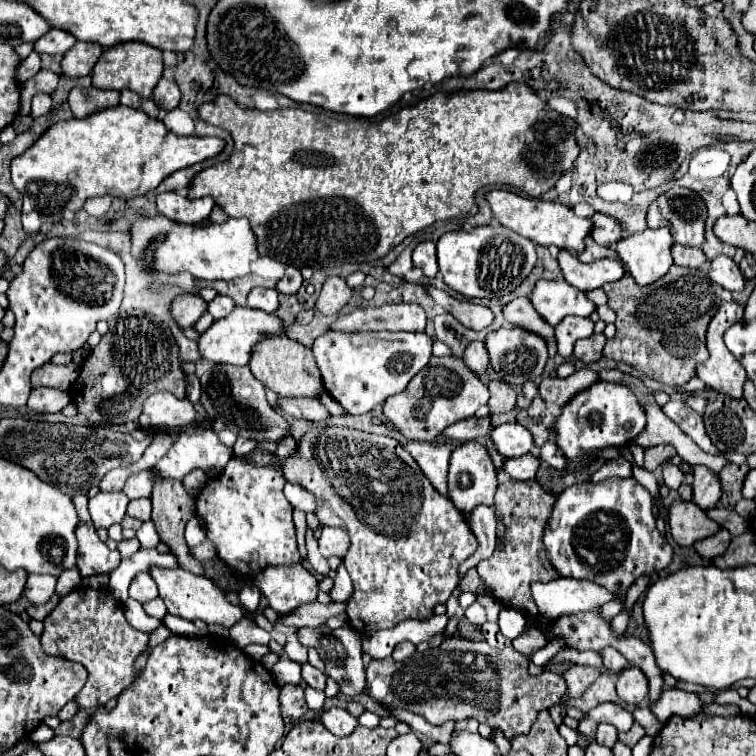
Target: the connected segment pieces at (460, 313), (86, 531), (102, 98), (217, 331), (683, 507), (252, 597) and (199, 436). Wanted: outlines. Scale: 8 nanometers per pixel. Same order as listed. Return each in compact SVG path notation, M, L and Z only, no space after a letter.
M424 285L422 289L426 291L426 295L432 297L432 301L436 305L444 307L448 313L452 313L462 325L466 325L472 331L482 331L494 321L492 311L484 305L474 305L470 301L458 301L458 299L450 297L448 293L444 293L432 285Z
M82 523L76 529L78 537L78 557L76 569L82 577L92 577L98 573L110 573L120 563L120 553L110 549L96 533L92 523Z
M74 87L70 91L70 109L74 113L74 117L86 117L88 113L94 113L98 109L104 107L114 107L120 101L120 91L106 91L106 89L82 89L82 87Z
M234 307L232 313L224 319L214 321L198 339L198 351L202 359L214 363L228 363L228 365L248 365L250 351L256 341L264 335L280 335L284 331L282 321L274 313L266 313L260 309L250 307Z
M674 501L668 507L670 535L680 547L692 547L694 541L714 535L720 525L706 517L706 513L692 501Z
M252 583L246 585L246 587L242 587L242 591L240 591L238 597L240 597L240 603L246 607L246 611L258 609L258 603L260 603L260 591L258 591L258 587L254 587Z
M214 431L180 433L172 449L156 463L156 469L162 477L182 481L192 469L222 469L230 457L232 449L224 447Z

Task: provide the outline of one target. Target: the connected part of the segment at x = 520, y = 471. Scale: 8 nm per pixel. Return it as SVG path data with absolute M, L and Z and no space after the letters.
M528 453L524 457L506 459L504 465L502 465L502 471L506 471L512 481L524 481L524 479L534 479L538 467L540 467L538 457L534 457L532 453Z

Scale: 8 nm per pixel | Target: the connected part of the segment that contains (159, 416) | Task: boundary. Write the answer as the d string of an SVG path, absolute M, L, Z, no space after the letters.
M154 393L144 403L142 413L154 429L182 429L196 417L192 403L188 399L178 399L172 393Z

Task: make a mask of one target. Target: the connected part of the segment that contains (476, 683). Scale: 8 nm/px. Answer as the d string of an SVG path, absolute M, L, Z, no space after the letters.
M460 635L450 637L438 647L426 649L424 653L416 651L410 659L396 663L392 657L372 659L366 669L366 693L386 709L406 709L410 713L422 715L432 725L442 725L444 721L460 721L466 717L474 717L480 723L488 723L492 727L500 727L508 739L518 733L528 733L532 721L538 711L558 705L562 695L566 693L566 683L560 675L544 671L538 677L528 675L528 659L516 649L492 649L486 641L474 643Z

